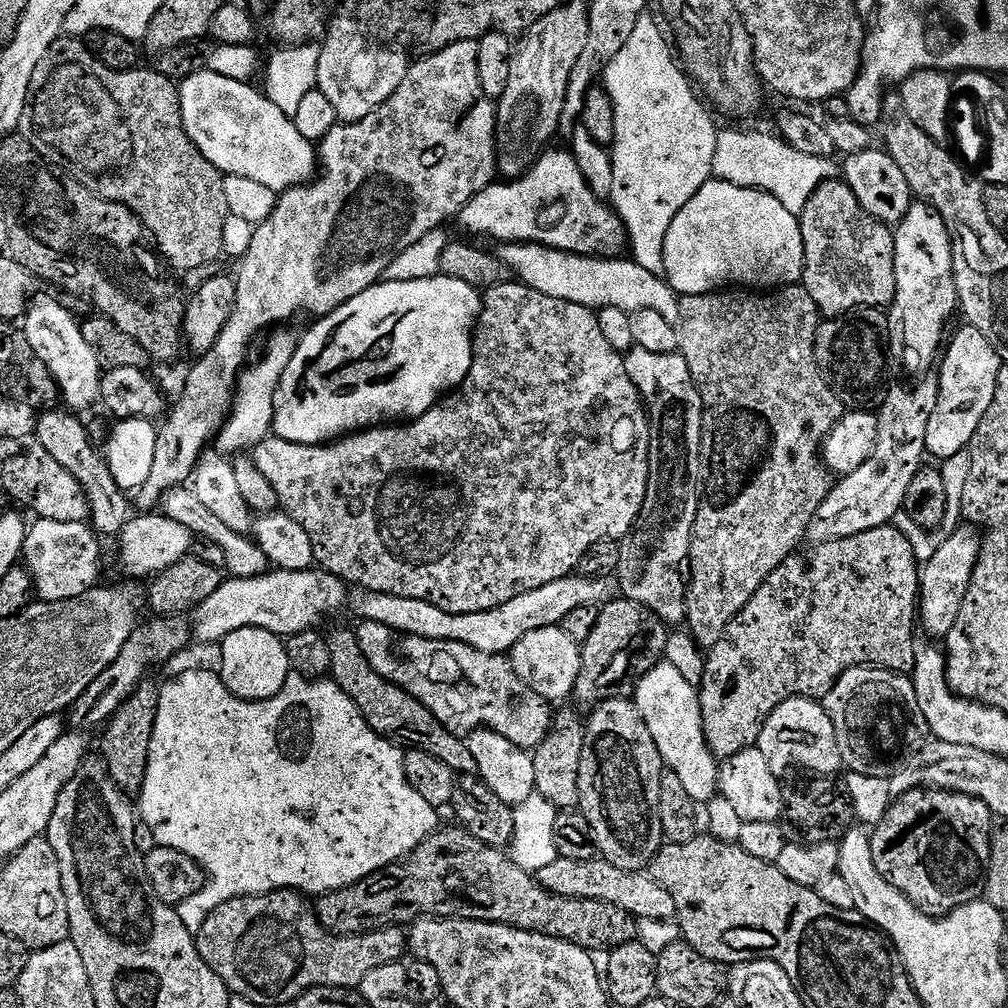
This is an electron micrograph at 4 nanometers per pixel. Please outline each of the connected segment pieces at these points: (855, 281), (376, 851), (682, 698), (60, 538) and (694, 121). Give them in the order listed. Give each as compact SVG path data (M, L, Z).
M843 179L826 180L799 216L804 243L802 287L825 317L843 316L857 308L887 309L896 298L893 229L862 210L854 190Z
M192 668L189 672L184 672L181 676L176 676L168 685L160 688L160 697L158 698L158 718L154 722L154 738L150 738L150 758L146 766L146 778L142 790L138 793L138 816L142 823L148 827L150 834L154 834L157 845L170 850L182 850L182 854L190 854L190 858L194 858L203 866L207 879L204 881L204 889L198 894L194 894L190 898L186 898L181 904L175 905L176 913L182 918L182 922L186 926L186 930L190 930L193 934L202 930L202 926L206 922L206 918L214 910L218 910L218 906L222 906L231 900L239 900L242 896L264 896L267 892L281 892L284 888L293 889L301 894L307 893L307 888L320 888L321 893L335 892L337 888L345 888L354 882L358 882L362 878L366 878L370 874L374 874L378 870L382 870L386 866L395 864L409 856L430 833L437 831L436 816L438 809L430 806L430 802L426 802L426 798L422 798L422 794L418 794L418 790L414 790L414 786L410 786L410 782L406 778L406 770L404 769L404 752L397 745L392 744L388 740L383 740L373 728L364 721L362 714L358 710L358 706L354 706L354 702L350 702L350 698L346 698L346 694L342 694L339 686L332 681L331 678L323 680L308 680L304 676L290 675L286 678L286 686L282 686L282 690L278 694L274 694L274 698L269 700L243 700L234 694L230 694L230 690L220 680L219 675L215 671L207 672L206 669Z
M667 662L655 664L634 689L634 703L642 714L665 765L682 781L686 794L697 804L707 804L717 795L720 783L718 761L708 748L702 730L702 710L698 688L686 682Z
M37 519L35 523L29 527L24 539L22 564L32 575L35 595L43 603L53 604L78 598L101 583L101 541L87 523L42 519Z
M641 16L630 38L626 38L622 50L618 50L615 58L608 63L604 69L602 86L614 102L616 127L610 145L614 166L614 190L610 204L624 221L631 259L646 270L660 274L664 271L664 243L670 222L674 222L678 210L682 210L682 206L686 206L686 202L690 202L690 198L702 190L704 183L713 179L714 142L718 124L712 121L713 113L698 95L693 81L678 63L666 36L664 41L659 26L650 16Z

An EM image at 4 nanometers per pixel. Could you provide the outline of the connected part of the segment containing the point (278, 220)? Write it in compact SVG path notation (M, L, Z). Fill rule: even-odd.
M463 40L457 44L446 46L440 52L425 55L425 60L420 60L417 64L415 61L409 67L406 78L402 78L402 86L398 86L398 90L394 90L392 97L386 102L382 102L382 106L378 106L378 110L374 110L374 114L366 114L366 118L362 118L353 124L337 123L336 127L330 130L330 134L326 134L326 138L319 141L319 175L309 183L299 184L296 188L290 188L287 192L279 193L270 218L266 218L266 222L255 225L256 233L254 238L250 238L250 250L246 250L246 254L239 257L238 264L240 264L240 269L234 272L236 282L236 305L234 310L230 314L222 334L218 334L218 342L207 354L199 357L195 361L197 364L189 370L188 377L184 380L184 389L180 392L180 401L173 408L171 405L166 419L159 425L156 433L154 467L150 470L150 478L146 478L146 482L134 496L135 507L141 513L151 513L161 503L167 491L180 485L187 485L193 479L196 465L200 463L205 455L206 449L204 447L208 444L208 438L210 436L215 437L219 433L226 417L229 415L230 401L233 399L234 389L240 379L241 372L244 371L249 363L248 347L251 346L252 339L263 328L269 327L268 329L271 329L273 326L283 325L280 324L283 320L290 319L291 316L296 315L298 312L309 312L312 318L329 316L335 308L350 302L350 298L362 294L362 290L381 283L382 277L387 273L390 262L396 255L412 246L414 242L418 242L418 238L424 238L426 234L430 234L435 228L444 228L445 221L450 219L451 216L452 219L459 217L460 211L466 206L466 202L470 202L470 198L474 198L482 190L489 188L497 179L496 104L491 99L486 98L482 90L482 82L478 78L478 50L476 45L477 41L475 40Z

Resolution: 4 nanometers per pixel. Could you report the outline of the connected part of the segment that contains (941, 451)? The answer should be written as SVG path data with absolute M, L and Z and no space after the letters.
M965 323L963 327L950 336L943 349L938 364L938 404L934 406L934 414L930 414L930 426L926 426L927 455L937 456L940 462L954 458L954 454L965 451L971 445L986 410L990 410L990 402L994 402L994 390L1002 367L1001 358L986 334L970 323Z

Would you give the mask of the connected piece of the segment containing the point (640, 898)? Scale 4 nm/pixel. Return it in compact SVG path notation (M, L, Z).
M557 858L554 862L550 862L550 866L535 872L534 879L546 890L550 890L550 894L610 902L610 906L618 906L618 910L626 910L635 916L637 921L676 920L674 898L670 898L670 890L666 890L666 886L658 883L647 871L618 870L618 866L606 862L603 858L590 860Z

